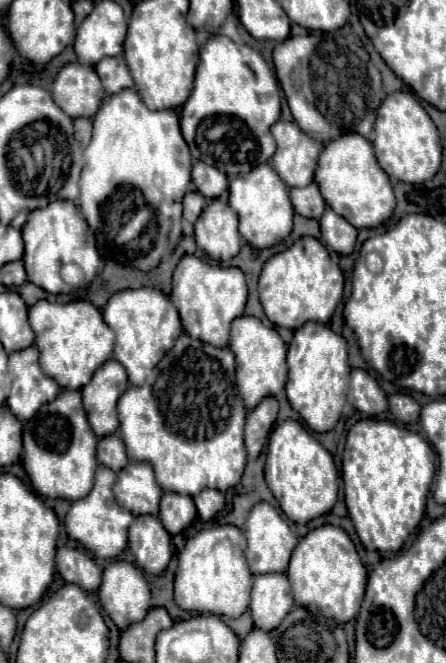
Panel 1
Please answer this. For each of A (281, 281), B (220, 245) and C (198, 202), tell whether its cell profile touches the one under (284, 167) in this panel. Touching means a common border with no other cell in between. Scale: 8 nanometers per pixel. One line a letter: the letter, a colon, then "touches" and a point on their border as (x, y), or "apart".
A: apart
B: apart
C: apart

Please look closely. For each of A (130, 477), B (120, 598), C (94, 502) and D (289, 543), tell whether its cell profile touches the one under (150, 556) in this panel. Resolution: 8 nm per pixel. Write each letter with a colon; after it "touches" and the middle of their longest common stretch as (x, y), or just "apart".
A: touches (146, 514)
B: touches (139, 568)
C: touches (127, 532)
D: apart

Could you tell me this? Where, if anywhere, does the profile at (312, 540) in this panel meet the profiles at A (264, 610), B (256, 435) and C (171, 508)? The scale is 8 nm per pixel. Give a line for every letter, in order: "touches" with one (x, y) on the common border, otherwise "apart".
A: touches (290, 588)
B: apart
C: apart

